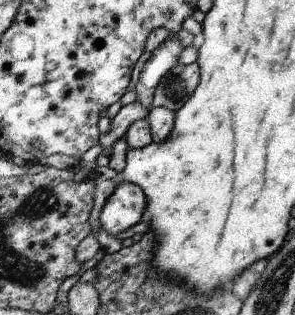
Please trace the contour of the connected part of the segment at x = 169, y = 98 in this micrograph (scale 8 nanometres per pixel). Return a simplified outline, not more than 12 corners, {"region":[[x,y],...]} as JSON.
{"region":[[197,61],[178,64],[154,89],[153,106],[176,113],[200,80]]}

